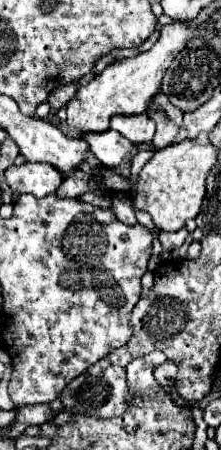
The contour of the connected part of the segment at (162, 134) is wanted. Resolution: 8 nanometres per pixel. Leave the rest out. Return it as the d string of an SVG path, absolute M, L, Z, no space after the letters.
M153 110L153 112L149 112L149 116L151 116L151 118L155 120L155 124L157 124L157 132L155 132L155 136L153 136L153 146L155 146L157 150L161 150L161 148L167 148L169 144L173 144L173 138L177 136L179 126L175 126L163 112Z

